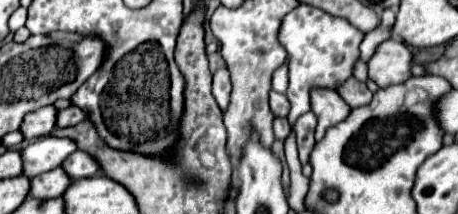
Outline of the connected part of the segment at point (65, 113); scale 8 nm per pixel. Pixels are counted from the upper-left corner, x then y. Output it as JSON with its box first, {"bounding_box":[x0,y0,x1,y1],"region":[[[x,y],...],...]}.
{"bounding_box":[56,105,86,127],"region":[[[70,105],[66,109],[58,109],[58,115],[56,115],[56,127],[72,127],[80,121],[86,119],[86,113],[84,111],[78,111],[78,107]]]}

